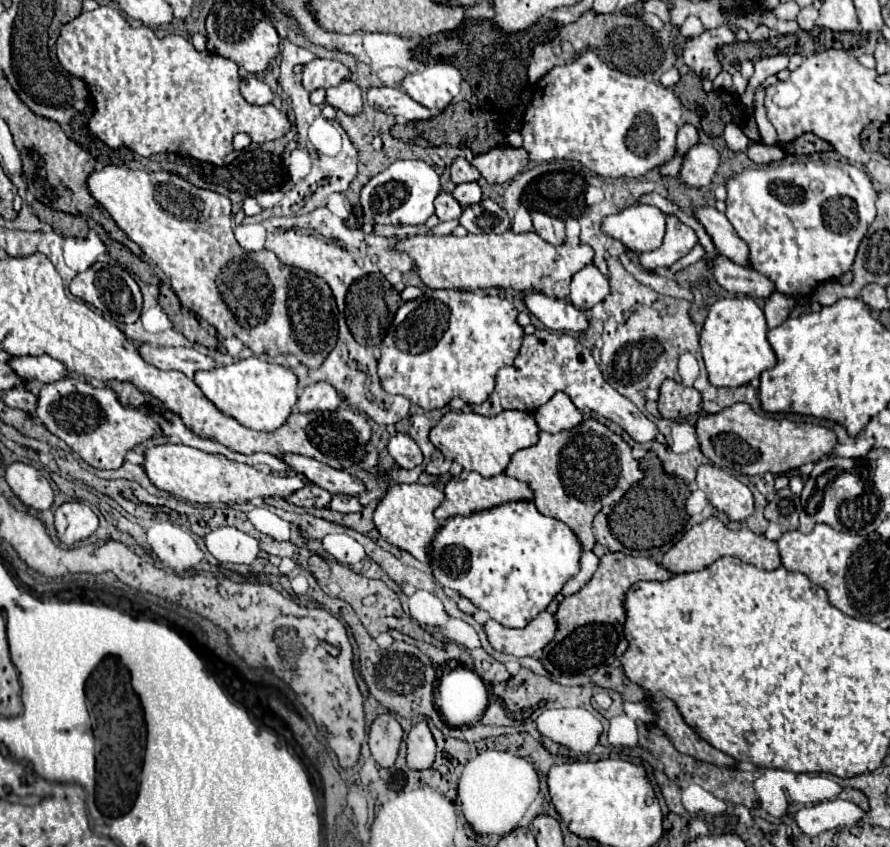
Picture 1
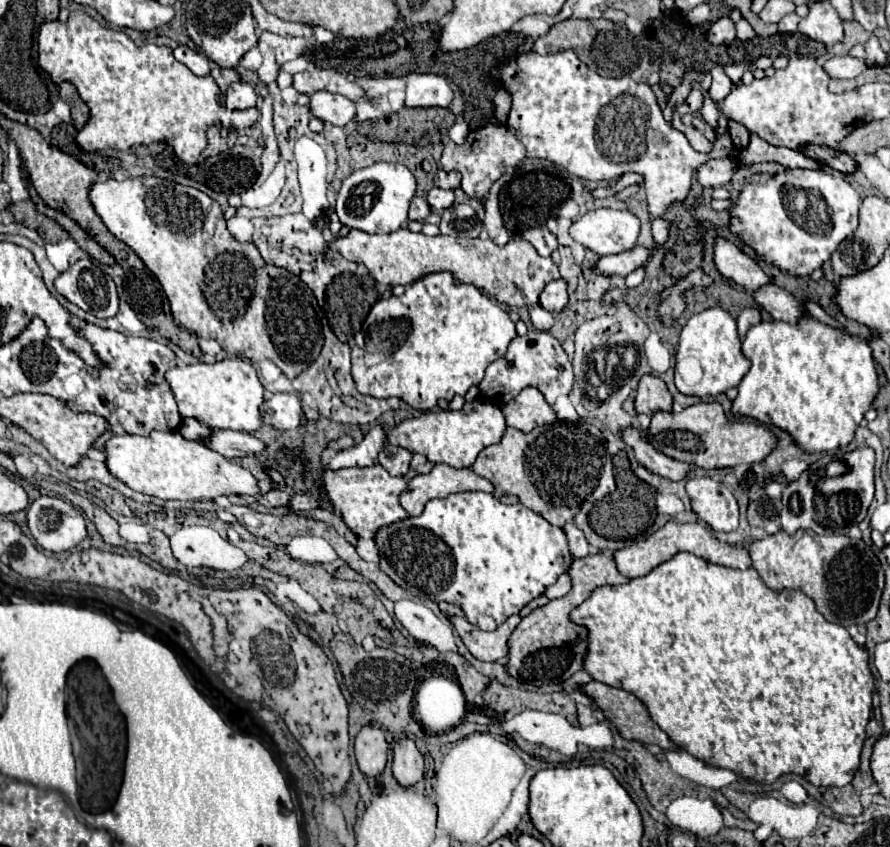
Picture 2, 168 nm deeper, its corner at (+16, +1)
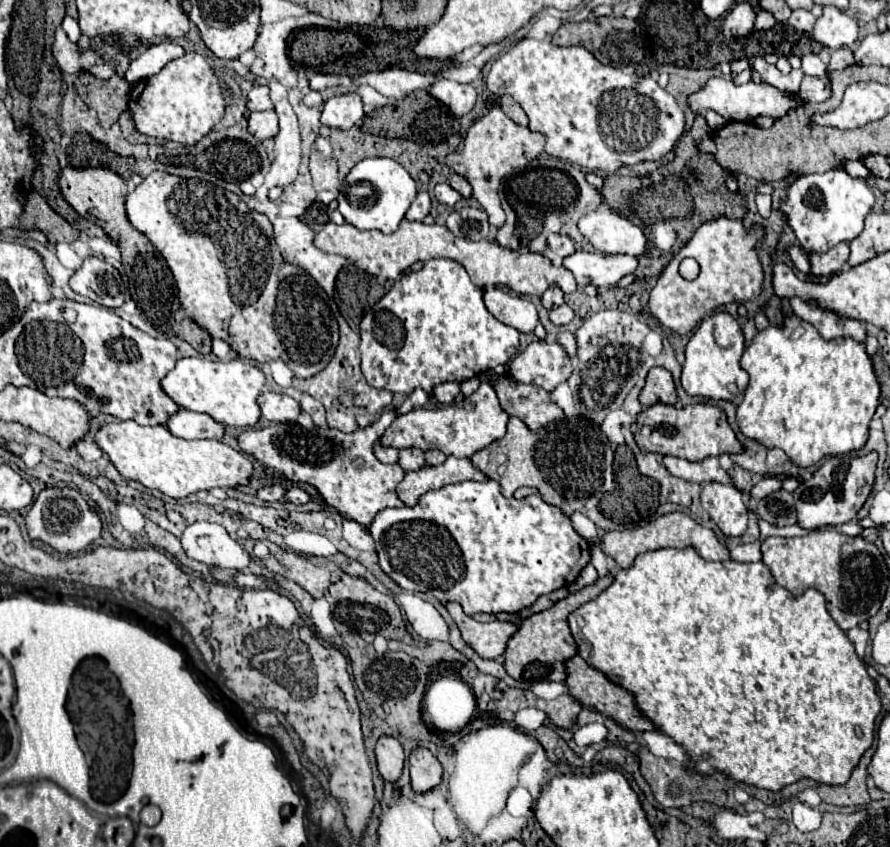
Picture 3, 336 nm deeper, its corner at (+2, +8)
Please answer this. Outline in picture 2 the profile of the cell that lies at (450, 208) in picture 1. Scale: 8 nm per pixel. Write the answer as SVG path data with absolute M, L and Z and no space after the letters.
M414 197L408 211L408 221L424 221L430 215L430 205L422 197Z

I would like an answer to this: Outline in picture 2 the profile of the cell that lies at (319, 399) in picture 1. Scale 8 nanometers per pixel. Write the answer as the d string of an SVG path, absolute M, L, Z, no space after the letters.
M276 393L264 399L260 405L262 421L274 429L286 431L286 429L296 429L302 423L302 405L296 395L288 393Z

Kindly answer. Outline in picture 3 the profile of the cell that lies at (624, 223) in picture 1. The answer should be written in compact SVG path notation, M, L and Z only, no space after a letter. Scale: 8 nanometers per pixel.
M606 204L582 216L578 220L578 228L584 238L604 254L640 256L646 248L646 236L642 228Z

